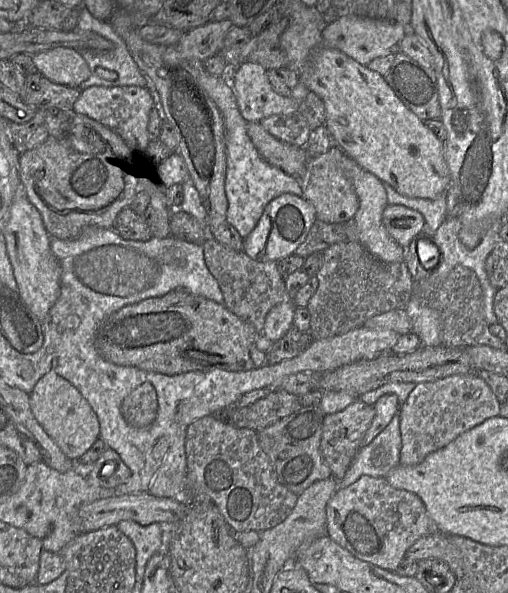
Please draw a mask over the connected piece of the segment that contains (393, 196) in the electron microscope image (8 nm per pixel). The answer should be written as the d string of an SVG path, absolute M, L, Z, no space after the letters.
M383 183L387 202L390 205L402 205L420 212L425 219L422 234L431 236L447 217L447 190L436 199L409 198L399 194L389 184Z

